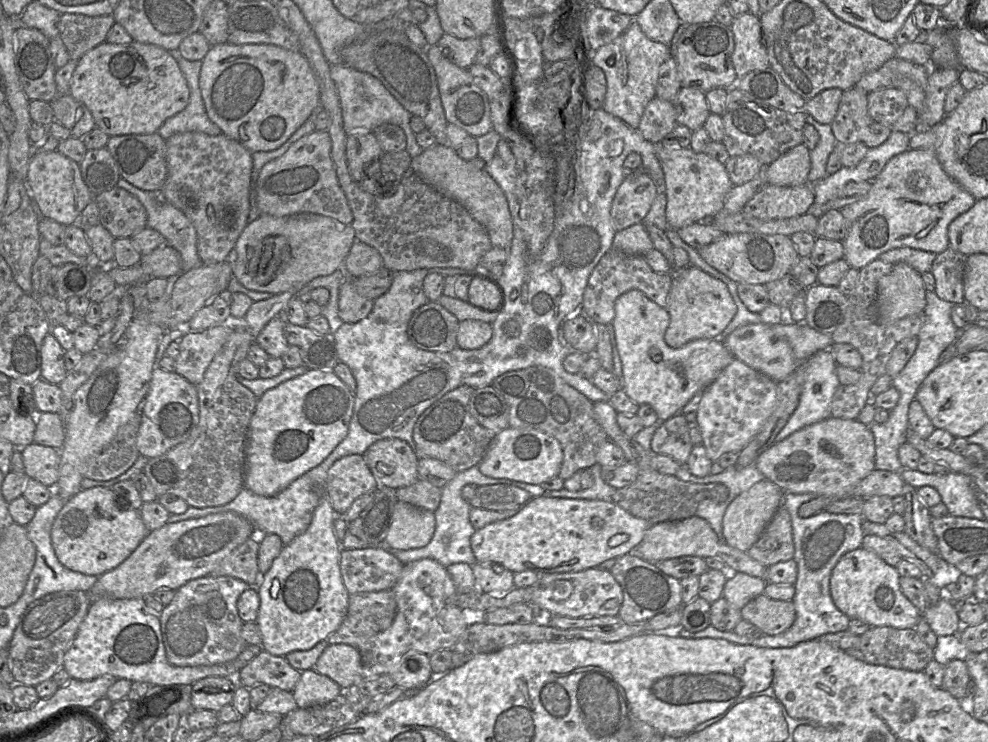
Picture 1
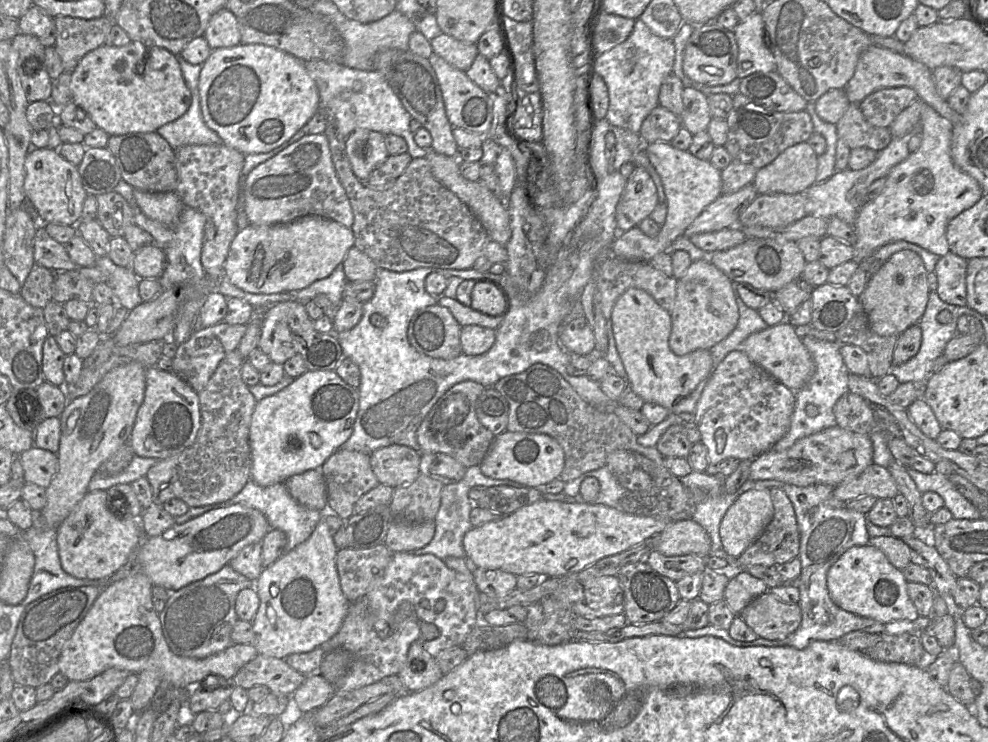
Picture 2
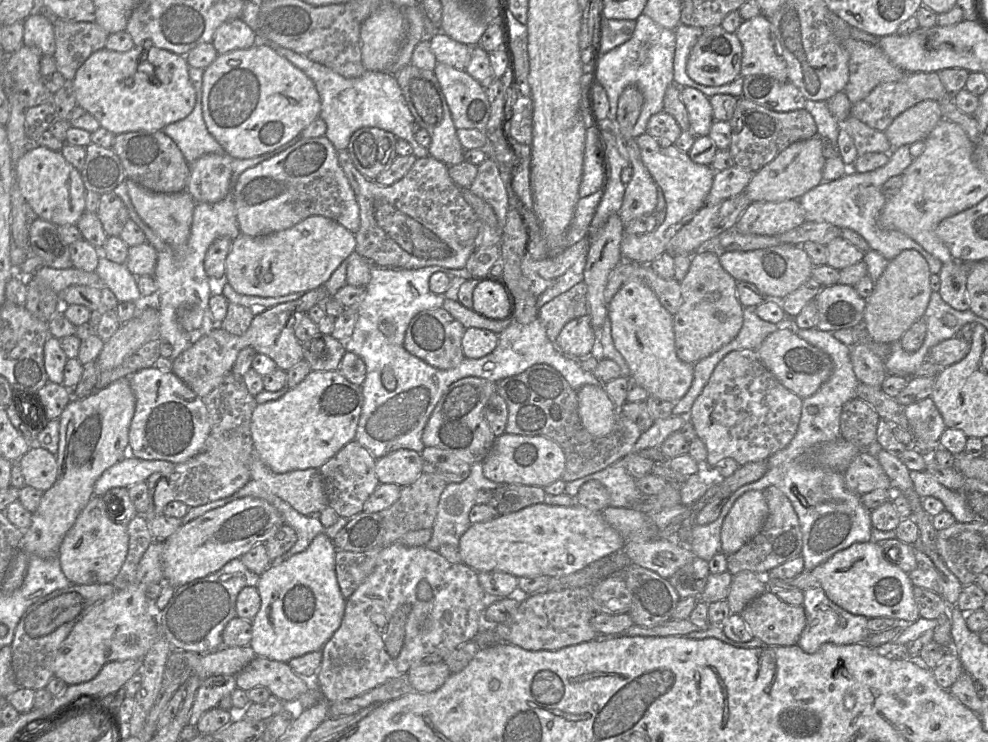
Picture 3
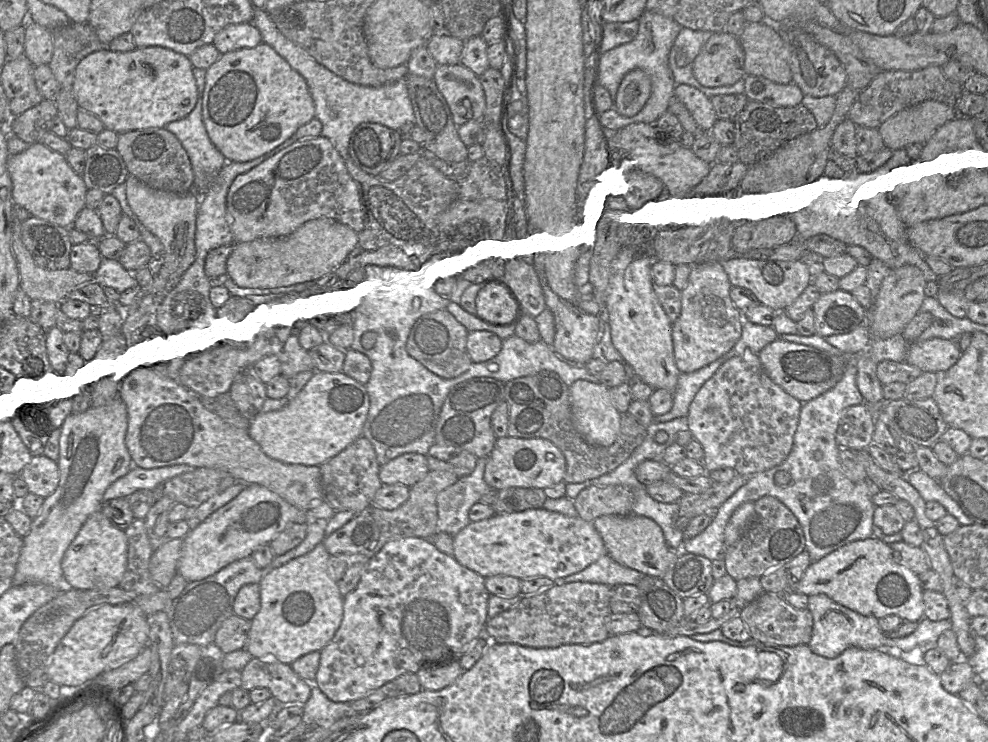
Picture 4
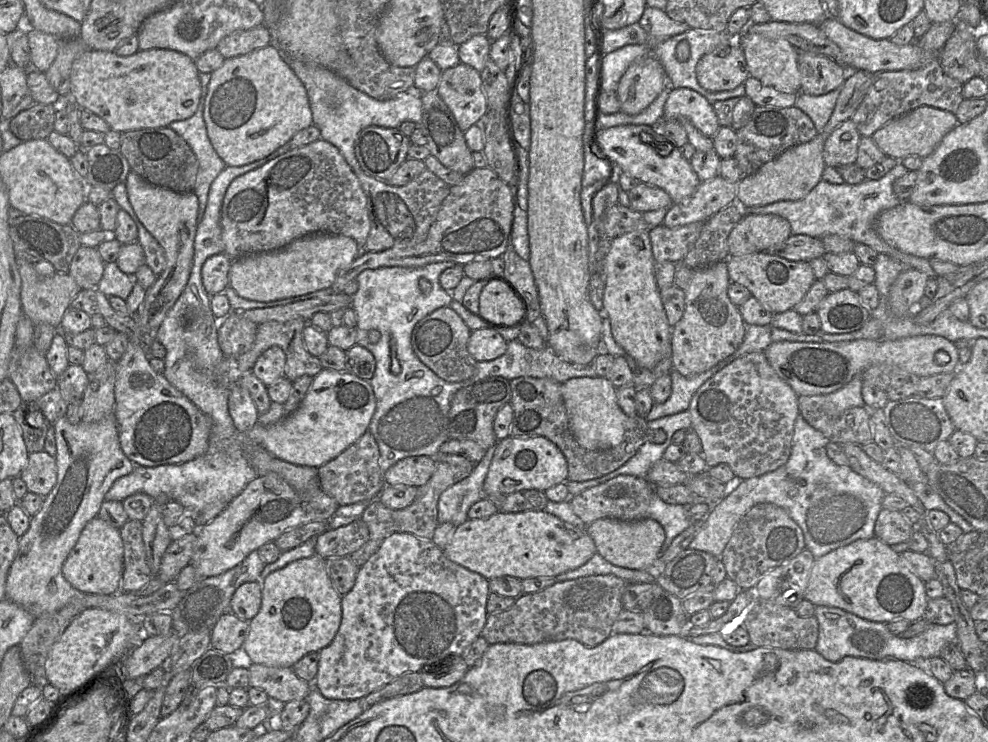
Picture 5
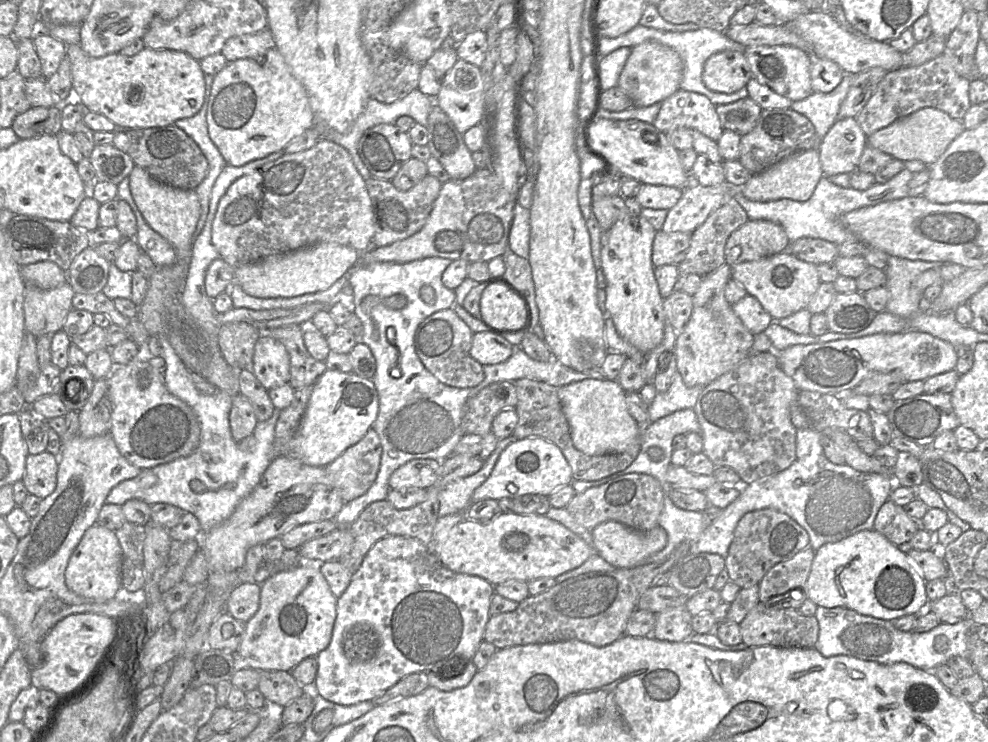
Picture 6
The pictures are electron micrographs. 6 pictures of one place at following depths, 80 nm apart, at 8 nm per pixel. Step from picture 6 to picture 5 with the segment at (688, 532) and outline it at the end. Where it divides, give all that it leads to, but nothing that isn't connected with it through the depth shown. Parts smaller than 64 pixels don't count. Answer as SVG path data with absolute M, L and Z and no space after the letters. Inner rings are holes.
M656 493L650 501L648 518L657 521L665 531L662 551L666 551L673 540L693 523L689 506L668 504Z

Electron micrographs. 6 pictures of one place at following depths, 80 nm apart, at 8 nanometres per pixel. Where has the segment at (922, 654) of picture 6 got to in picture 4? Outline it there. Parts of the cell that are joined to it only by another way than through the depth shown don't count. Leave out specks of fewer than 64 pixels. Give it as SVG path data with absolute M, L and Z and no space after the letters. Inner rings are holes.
M824 594L808 597L808 610L813 617L812 637L808 643L809 648L820 656L833 659L848 648L864 650L900 650L909 652L921 644L935 644L942 632L952 628L950 619L931 621L922 618L916 630L903 638L891 638L879 627L879 619L863 616L849 608L838 604Z

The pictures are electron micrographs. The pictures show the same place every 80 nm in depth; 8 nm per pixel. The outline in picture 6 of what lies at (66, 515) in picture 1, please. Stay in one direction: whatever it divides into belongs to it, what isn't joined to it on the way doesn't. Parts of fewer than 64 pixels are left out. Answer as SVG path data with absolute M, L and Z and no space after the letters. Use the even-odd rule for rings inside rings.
M97 523L89 527L65 569L65 583L75 594L91 599L112 599L122 593L122 549L114 531Z

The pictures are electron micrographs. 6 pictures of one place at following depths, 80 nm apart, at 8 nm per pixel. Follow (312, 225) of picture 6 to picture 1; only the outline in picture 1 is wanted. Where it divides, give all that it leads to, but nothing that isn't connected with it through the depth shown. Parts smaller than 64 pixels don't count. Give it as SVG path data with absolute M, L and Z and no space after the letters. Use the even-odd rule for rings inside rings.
M313 131L293 143L283 155L266 163L256 181L256 203L261 214L283 217L315 213L351 224L353 214L338 182L328 132Z

